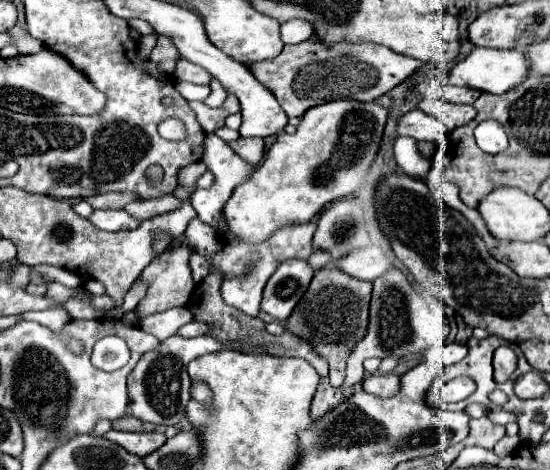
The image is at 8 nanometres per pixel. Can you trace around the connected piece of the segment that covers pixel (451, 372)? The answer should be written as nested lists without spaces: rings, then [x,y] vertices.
[[[490,335],[486,339],[470,339],[468,341],[468,347],[470,347],[470,353],[466,355],[466,359],[462,359],[460,363],[454,363],[450,367],[444,367],[444,371],[438,375],[438,379],[434,381],[432,389],[426,393],[426,403],[430,405],[438,405],[434,403],[436,401],[436,395],[440,391],[442,385],[446,385],[448,381],[452,381],[454,377],[460,377],[460,375],[468,375],[476,381],[478,385],[478,391],[474,391],[466,401],[462,401],[462,409],[470,403],[482,403],[486,405],[488,409],[492,409],[494,405],[490,403],[488,395],[490,391],[498,389],[498,383],[494,383],[494,377],[492,377],[492,353],[496,347],[504,345],[506,341],[502,337],[496,337],[496,335]]]

